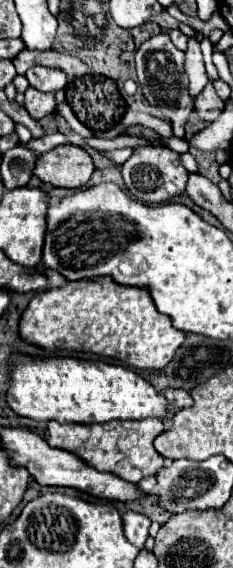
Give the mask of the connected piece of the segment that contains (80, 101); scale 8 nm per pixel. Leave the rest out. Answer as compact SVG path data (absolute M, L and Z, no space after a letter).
M82 76L70 82L66 102L84 126L98 132L116 126L126 112L126 102L116 82L106 76Z

